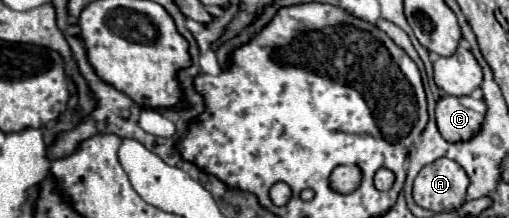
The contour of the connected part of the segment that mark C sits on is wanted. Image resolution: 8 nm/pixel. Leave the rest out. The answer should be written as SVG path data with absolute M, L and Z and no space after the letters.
M445 96L437 102L439 132L447 142L471 140L479 130L487 114L487 104L471 96Z

